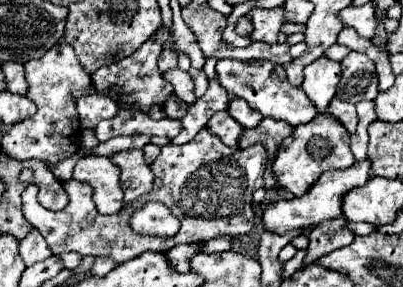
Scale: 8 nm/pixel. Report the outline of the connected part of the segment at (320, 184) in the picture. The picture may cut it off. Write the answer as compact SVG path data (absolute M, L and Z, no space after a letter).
M361 161L361 163L355 163L353 167L349 169L343 169L343 171L325 171L313 185L311 189L301 195L301 197L293 197L293 199L281 199L281 201L275 201L275 203L269 203L263 207L263 217L261 217L261 223L265 227L267 233L277 233L277 235L285 235L289 231L295 231L295 229L309 229L309 227L315 227L319 225L321 221L327 221L327 219L335 219L335 217L341 217L341 197L353 189L353 187L361 187L365 185L365 181L369 179L369 173L371 173L371 165L369 161Z

